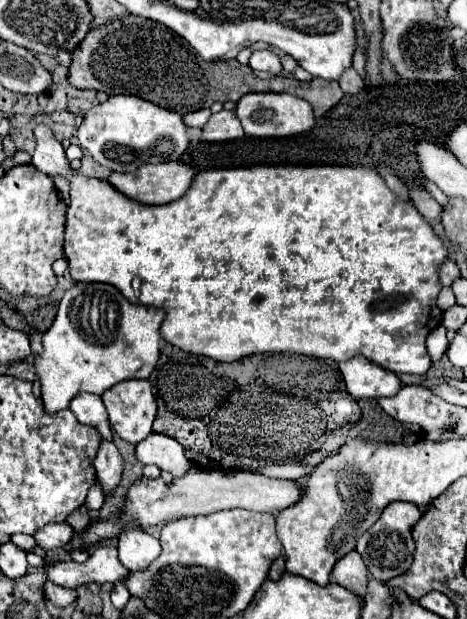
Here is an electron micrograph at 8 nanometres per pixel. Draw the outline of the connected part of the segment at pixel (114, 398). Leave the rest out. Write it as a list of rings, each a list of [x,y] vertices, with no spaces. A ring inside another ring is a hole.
[[[124,380],[102,394],[114,432],[130,442],[142,442],[156,416],[156,402],[148,380]]]

